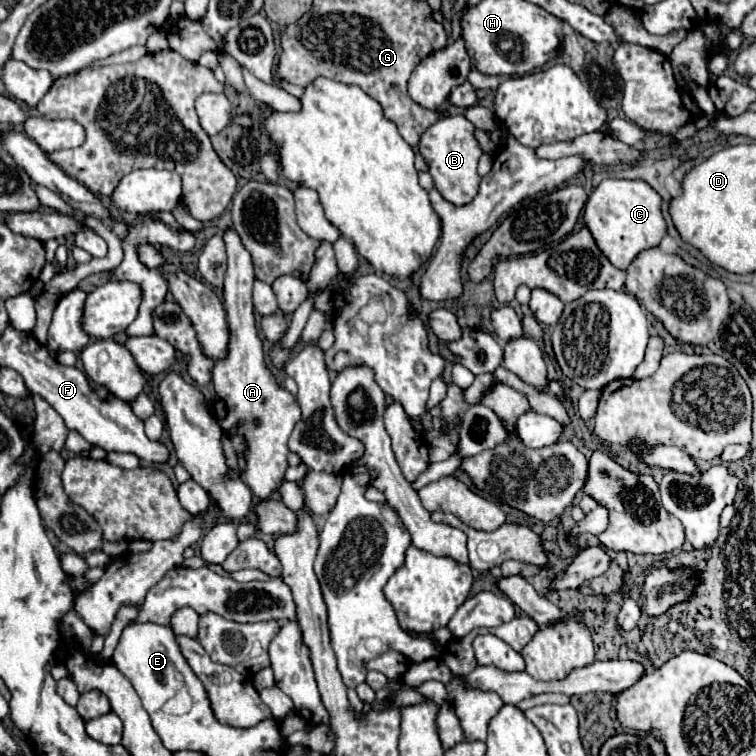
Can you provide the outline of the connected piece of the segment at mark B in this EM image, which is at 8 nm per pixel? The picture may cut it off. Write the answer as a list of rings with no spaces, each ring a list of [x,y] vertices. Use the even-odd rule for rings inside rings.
[[[464,116],[440,118],[436,124],[432,124],[422,134],[420,154],[424,156],[424,160],[430,166],[430,174],[434,178],[438,192],[448,202],[462,206],[462,204],[468,204],[476,196],[478,184],[482,180],[476,172],[476,164],[478,164],[478,158],[482,156],[482,150],[474,138],[474,124],[472,122],[468,122]]]

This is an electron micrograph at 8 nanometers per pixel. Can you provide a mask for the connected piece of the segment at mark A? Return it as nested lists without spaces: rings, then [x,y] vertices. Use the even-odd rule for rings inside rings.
[[[224,230],[224,244],[228,254],[228,270],[224,278],[224,308],[230,326],[230,346],[228,356],[214,366],[214,416],[222,428],[242,424],[240,432],[248,442],[246,468],[242,472],[242,478],[258,500],[266,500],[272,492],[278,490],[284,480],[290,454],[288,438],[294,430],[294,424],[300,420],[300,406],[296,406],[296,398],[290,392],[280,390],[264,362],[262,340],[258,338],[252,308],[252,258],[240,242],[236,230]],[[252,420],[258,420],[258,424],[254,424]]]

